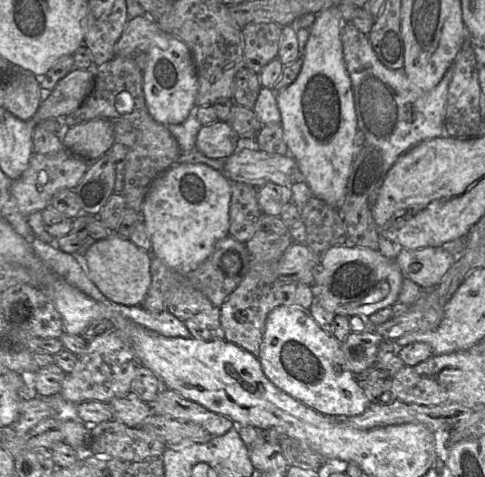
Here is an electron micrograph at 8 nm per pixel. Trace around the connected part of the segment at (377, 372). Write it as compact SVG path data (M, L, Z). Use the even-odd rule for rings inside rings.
M376 367L356 375L365 395L370 403L390 404L396 400L392 392L392 377L389 374Z

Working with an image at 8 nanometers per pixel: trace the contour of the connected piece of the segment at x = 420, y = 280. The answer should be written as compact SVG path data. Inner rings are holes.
M443 247L398 249L396 256L403 277L412 280L422 290L435 289L455 260L456 257Z

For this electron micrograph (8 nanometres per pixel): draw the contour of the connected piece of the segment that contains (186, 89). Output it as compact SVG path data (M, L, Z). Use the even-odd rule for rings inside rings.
M164 32L156 36L154 47L146 54L143 93L150 115L166 126L184 122L195 107L198 92L198 78L189 49L181 40Z

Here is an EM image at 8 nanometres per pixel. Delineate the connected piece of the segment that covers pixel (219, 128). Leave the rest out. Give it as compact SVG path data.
M228 122L202 125L195 149L211 159L227 159L237 151L238 136Z

